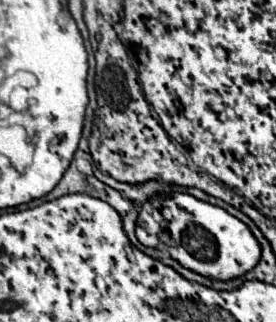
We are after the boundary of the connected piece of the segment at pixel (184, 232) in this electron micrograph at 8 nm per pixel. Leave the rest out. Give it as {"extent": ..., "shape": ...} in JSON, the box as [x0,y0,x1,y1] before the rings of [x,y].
{"extent":[136,193,260,281],"shape":[[[170,193],[166,199],[152,197],[142,203],[136,221],[136,237],[146,247],[166,249],[180,265],[222,281],[244,275],[260,261],[260,245],[240,219],[188,193]]]}

